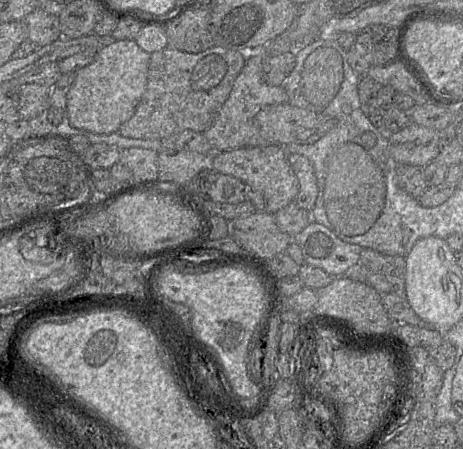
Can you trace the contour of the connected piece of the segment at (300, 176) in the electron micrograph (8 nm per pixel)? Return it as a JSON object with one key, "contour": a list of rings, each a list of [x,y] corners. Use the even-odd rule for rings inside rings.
{"contour":[[[287,154],[287,160],[299,182],[295,203],[310,212],[315,205],[318,191],[314,167],[308,158],[300,154]]]}

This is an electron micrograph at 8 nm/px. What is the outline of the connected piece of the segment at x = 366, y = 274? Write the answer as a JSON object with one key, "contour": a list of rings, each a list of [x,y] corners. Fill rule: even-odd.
{"contour":[[[363,248],[358,262],[344,275],[374,288],[393,322],[422,326],[423,323],[411,308],[405,290],[406,260],[403,256],[382,254],[370,248]]]}

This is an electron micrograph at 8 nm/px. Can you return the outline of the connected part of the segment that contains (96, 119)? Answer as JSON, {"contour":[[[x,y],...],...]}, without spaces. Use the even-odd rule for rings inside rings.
{"contour":[[[107,40],[93,62],[74,74],[66,102],[66,115],[71,126],[94,134],[118,132],[135,113],[145,91],[150,56],[135,40]]]}

